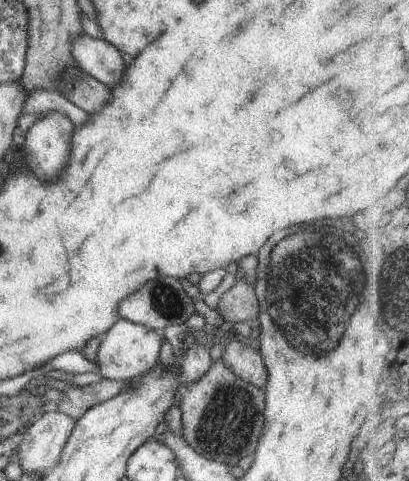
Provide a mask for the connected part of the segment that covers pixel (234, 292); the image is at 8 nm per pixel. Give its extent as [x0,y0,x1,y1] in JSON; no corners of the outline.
[217,276,260,326]

